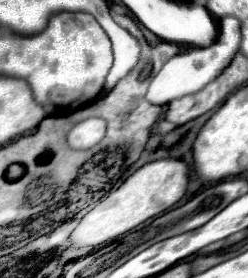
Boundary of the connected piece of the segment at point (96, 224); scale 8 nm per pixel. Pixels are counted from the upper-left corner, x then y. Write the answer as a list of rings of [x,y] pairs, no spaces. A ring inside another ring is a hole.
[[[158,159],[146,163],[132,173],[118,189],[110,191],[92,211],[88,211],[78,227],[70,235],[72,247],[98,247],[110,239],[116,239],[140,223],[154,219],[172,209],[186,193],[188,187],[188,165],[180,159]]]

